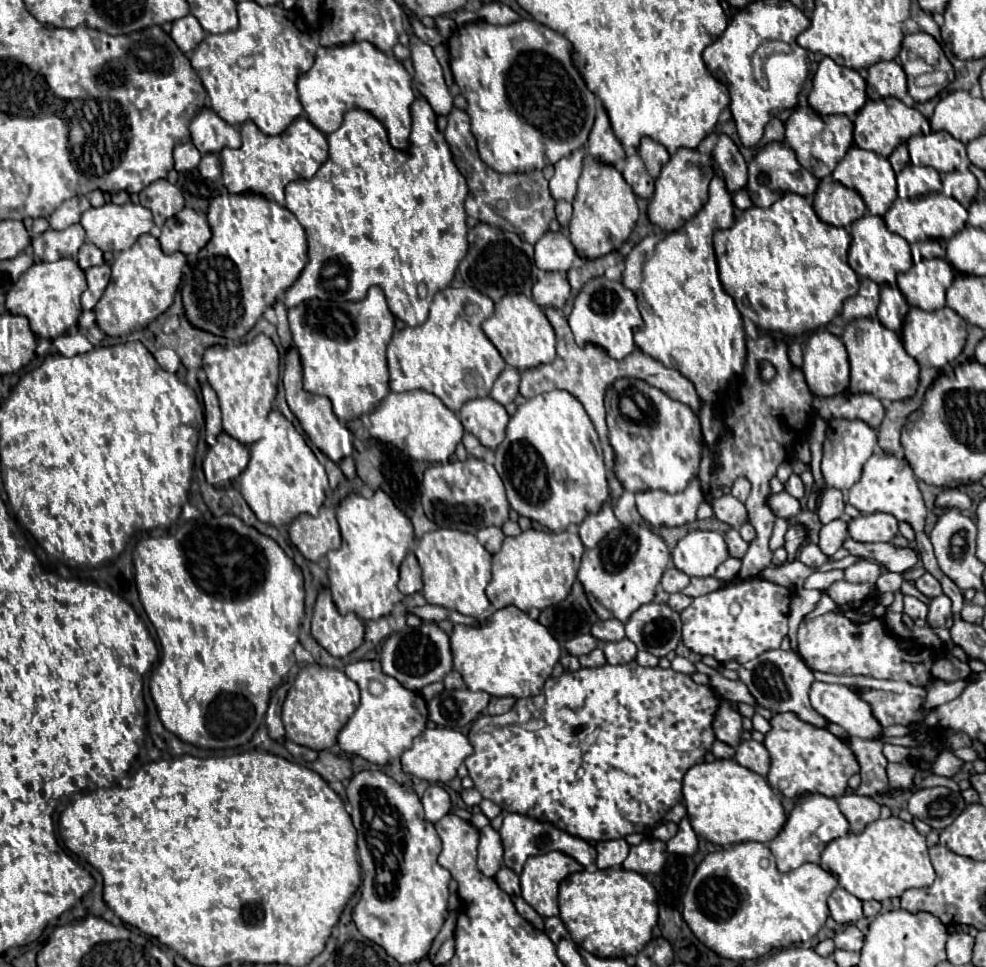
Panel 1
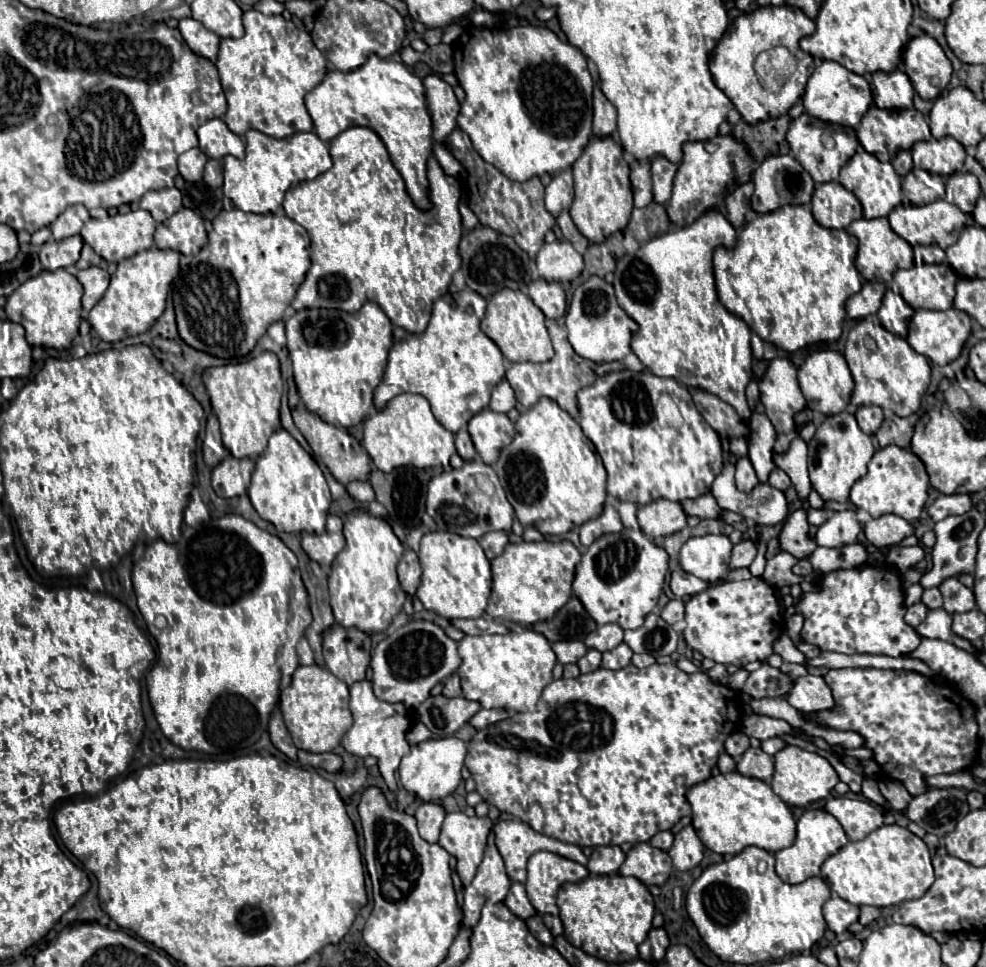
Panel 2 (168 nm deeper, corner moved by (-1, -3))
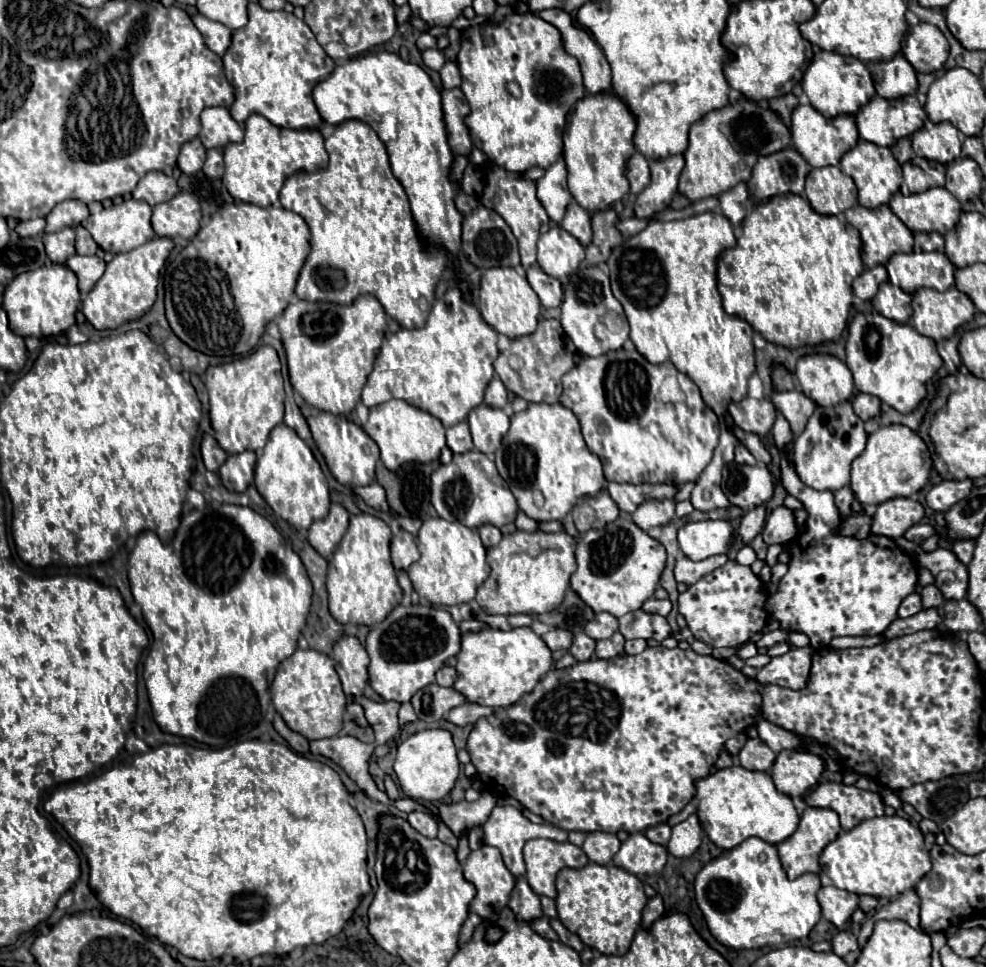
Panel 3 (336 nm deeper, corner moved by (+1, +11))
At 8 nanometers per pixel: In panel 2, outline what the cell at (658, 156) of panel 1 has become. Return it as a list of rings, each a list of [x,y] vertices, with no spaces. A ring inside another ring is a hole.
[[[657,157],[651,161],[651,171],[653,171],[653,201],[667,203],[671,197],[677,165],[673,165],[663,157]]]

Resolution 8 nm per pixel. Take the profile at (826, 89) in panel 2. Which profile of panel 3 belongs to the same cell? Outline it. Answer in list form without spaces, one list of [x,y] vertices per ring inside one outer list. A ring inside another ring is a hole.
[[[819,51],[813,57],[811,65],[807,67],[807,71],[801,79],[801,87],[803,87],[805,95],[809,97],[811,105],[825,117],[835,117],[841,113],[855,115],[857,109],[875,95],[873,79],[871,79],[871,73],[865,67],[865,63],[861,63],[855,57],[847,57],[847,55],[839,55],[839,53],[831,53],[831,51]]]

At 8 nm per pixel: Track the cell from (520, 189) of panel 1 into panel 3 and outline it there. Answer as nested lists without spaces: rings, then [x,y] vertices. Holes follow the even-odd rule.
[[[495,163],[485,165],[485,187],[483,193],[479,195],[479,203],[487,209],[497,211],[507,225],[511,227],[513,235],[519,241],[519,251],[521,251],[521,265],[527,269],[529,265],[535,263],[535,245],[537,245],[537,237],[539,237],[539,229],[543,223],[549,221],[547,211],[543,209],[541,201],[537,199],[537,189],[535,189],[535,181],[523,177],[523,173],[509,173],[503,167],[497,167]]]

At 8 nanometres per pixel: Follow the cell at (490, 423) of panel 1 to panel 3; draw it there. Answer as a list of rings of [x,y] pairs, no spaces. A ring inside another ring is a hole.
[[[485,403],[469,411],[467,423],[471,427],[473,445],[485,455],[493,455],[509,431],[509,415],[503,409],[489,407]]]

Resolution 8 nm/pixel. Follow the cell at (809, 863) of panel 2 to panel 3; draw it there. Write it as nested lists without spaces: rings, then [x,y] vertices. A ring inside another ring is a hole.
[[[805,807],[797,831],[777,845],[779,859],[781,859],[781,865],[783,865],[783,869],[787,873],[787,877],[795,879],[795,877],[799,877],[803,873],[809,873],[809,871],[811,873],[819,873],[821,871],[821,867],[819,867],[819,853],[823,851],[823,847],[827,843],[831,843],[839,835],[839,831],[841,831],[839,815],[833,809]]]

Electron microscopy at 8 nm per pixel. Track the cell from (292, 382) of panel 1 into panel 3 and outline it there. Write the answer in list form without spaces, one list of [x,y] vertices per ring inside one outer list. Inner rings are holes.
[[[319,411],[307,417],[309,429],[313,433],[313,441],[317,449],[323,453],[325,463],[331,475],[343,485],[369,485],[375,477],[375,463],[379,459],[379,449],[375,441],[363,431],[362,427],[347,420],[343,416],[331,415],[327,411]]]

